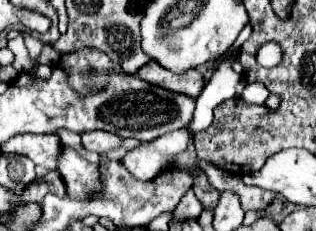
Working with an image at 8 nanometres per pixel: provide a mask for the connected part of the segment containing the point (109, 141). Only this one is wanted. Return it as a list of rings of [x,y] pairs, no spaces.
[[[92,131],[92,133],[82,133],[82,143],[84,149],[94,151],[94,153],[106,153],[108,149],[116,149],[116,147],[128,147],[133,149],[136,145],[140,145],[142,141],[136,141],[134,138],[116,137],[114,133],[104,133],[104,131]]]

